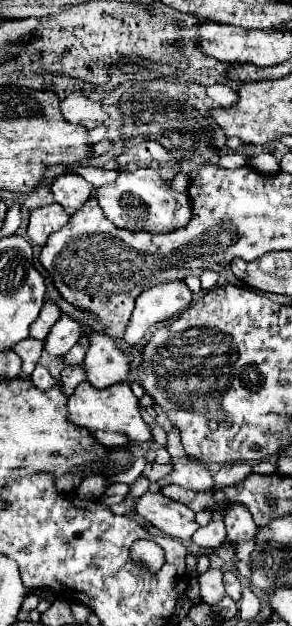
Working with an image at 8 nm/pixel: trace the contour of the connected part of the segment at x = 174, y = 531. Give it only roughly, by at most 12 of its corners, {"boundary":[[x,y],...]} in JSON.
{"boundary":[[145,493],[135,511],[159,531],[189,541],[195,513],[163,493]]}

